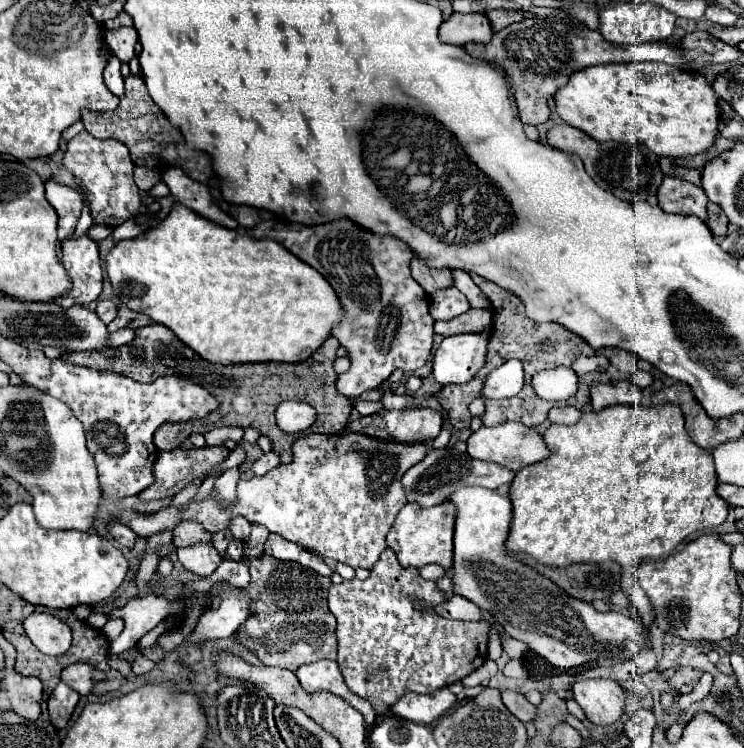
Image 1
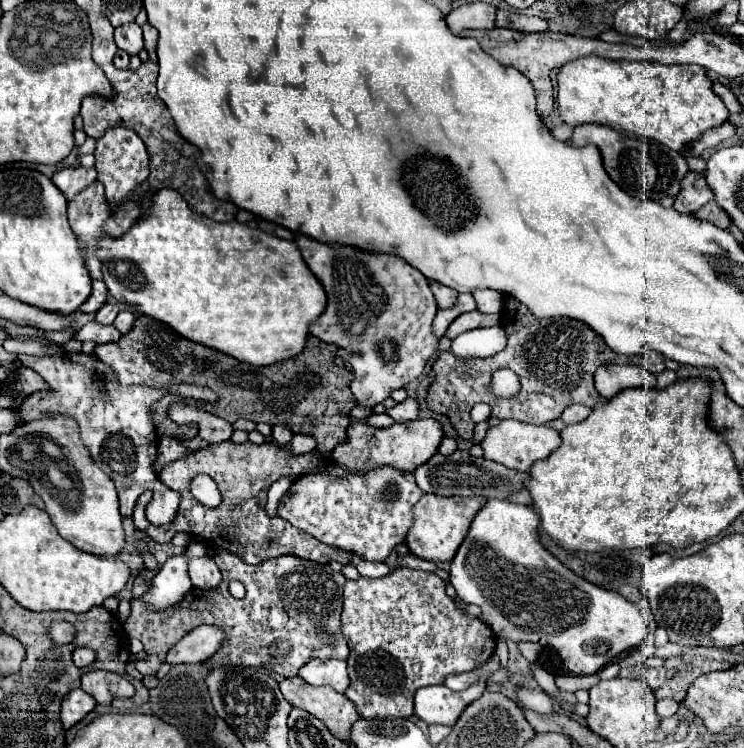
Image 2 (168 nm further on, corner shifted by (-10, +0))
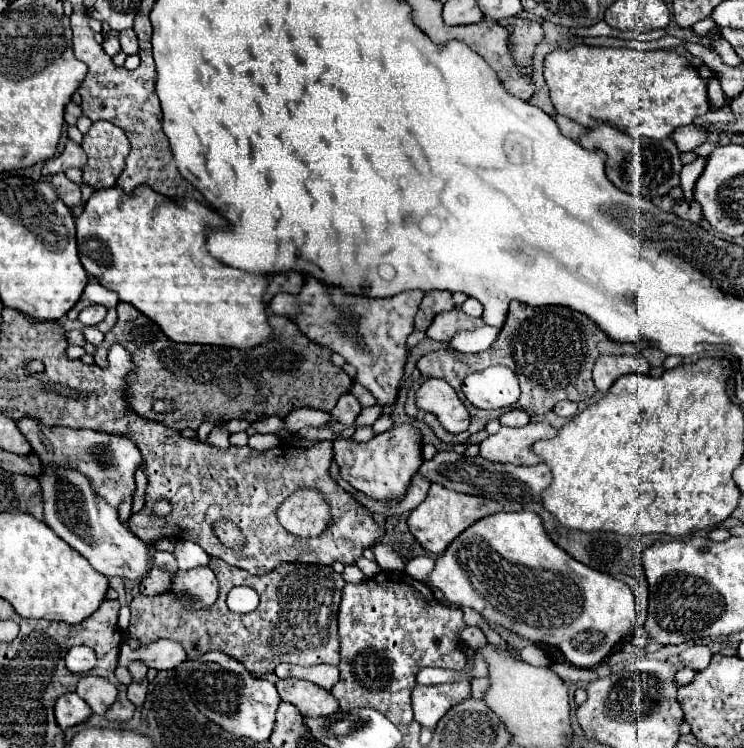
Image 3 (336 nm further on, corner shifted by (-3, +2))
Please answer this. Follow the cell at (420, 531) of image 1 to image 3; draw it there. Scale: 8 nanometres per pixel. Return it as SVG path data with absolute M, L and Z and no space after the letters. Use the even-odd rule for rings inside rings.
M431 485L425 501L415 507L407 519L409 525L409 533L417 539L417 543L425 549L425 553L433 553L433 555L441 555L449 543L463 533L471 523L475 523L481 517L487 517L491 513L501 511L501 503L493 501L493 499L485 499L485 497L473 497L473 495L463 495L463 493L455 493L451 489L445 489L443 485Z

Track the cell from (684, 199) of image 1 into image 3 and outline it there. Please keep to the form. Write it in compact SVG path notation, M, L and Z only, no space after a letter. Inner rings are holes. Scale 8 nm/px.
M697 157L693 163L683 165L683 171L681 171L681 189L683 189L683 199L685 201L693 199L693 187L695 187L695 181L699 179L703 167L705 167L705 159L703 157Z

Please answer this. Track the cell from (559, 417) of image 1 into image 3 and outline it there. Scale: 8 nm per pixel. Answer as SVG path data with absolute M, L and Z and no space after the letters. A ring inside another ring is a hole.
M559 401L553 411L555 411L559 417L569 419L569 417L573 417L573 415L577 413L577 403L573 403L573 401Z

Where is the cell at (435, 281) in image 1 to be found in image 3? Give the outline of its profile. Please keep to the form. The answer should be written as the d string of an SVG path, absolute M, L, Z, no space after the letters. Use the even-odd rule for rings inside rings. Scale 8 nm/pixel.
M427 291L419 305L419 313L415 317L415 329L427 329L437 313L449 311L453 307L455 303L449 291Z

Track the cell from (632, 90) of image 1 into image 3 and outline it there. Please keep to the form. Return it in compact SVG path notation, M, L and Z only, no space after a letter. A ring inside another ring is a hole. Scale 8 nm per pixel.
M579 45L569 51L557 49L545 57L545 83L549 87L551 101L559 115L573 119L575 123L589 127L593 121L609 123L631 137L649 137L649 139L667 139L673 129L693 123L695 117L701 117L711 111L707 101L707 83L699 77L699 71L687 61L687 57L675 51L639 51L639 49L615 49L615 47L587 47Z

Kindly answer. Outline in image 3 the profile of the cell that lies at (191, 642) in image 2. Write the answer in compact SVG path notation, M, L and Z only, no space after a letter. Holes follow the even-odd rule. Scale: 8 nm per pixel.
M159 639L153 645L139 647L137 651L131 651L129 645L125 643L119 653L119 665L127 667L135 659L141 659L147 667L155 667L157 671L161 671L161 669L175 669L177 665L181 665L187 659L187 653L177 641L169 639Z

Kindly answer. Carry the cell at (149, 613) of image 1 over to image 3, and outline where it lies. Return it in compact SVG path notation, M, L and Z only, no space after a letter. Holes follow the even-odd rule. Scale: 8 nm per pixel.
M177 541L173 555L175 555L175 561L177 561L177 571L171 573L173 581L175 581L175 575L179 571L189 571L191 567L199 567L199 565L209 563L209 555L193 541Z

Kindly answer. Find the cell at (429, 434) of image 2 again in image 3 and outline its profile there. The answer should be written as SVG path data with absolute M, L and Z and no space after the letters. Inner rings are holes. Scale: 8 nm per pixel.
M397 425L389 431L375 435L365 443L357 443L351 437L339 437L333 441L335 445L335 463L339 465L341 477L365 493L371 499L401 499L407 493L411 477L417 473L423 463L421 457L421 431L415 425Z

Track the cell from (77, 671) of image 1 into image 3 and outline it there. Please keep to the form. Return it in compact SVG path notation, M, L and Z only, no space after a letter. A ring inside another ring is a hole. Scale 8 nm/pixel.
M87 675L77 683L77 695L87 701L87 705L93 709L93 713L103 715L117 699L117 687L95 675Z

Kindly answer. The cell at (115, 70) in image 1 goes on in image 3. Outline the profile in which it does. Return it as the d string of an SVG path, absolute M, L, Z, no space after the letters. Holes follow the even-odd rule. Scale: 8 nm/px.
M109 31L107 33L107 37L103 39L103 49L105 49L105 53L107 55L117 55L119 51L121 51L121 47L119 47L119 33L115 33L115 31Z

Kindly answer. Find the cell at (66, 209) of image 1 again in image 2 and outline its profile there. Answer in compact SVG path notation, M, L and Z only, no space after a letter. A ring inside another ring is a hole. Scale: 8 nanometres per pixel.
M68 165L64 169L58 169L52 175L52 183L66 195L66 199L72 199L76 193L86 189L90 183L96 181L96 169L94 167L74 167Z

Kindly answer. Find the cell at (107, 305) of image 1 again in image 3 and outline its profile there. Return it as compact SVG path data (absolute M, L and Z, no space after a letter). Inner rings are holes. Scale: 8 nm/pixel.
M89 305L85 307L81 313L79 313L79 321L83 325L97 325L105 319L105 313L107 313L107 307L103 305Z

